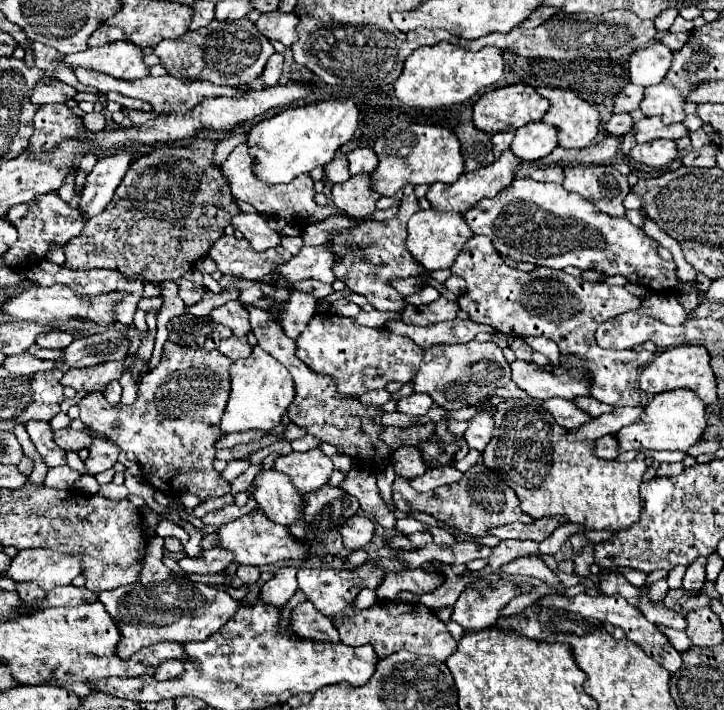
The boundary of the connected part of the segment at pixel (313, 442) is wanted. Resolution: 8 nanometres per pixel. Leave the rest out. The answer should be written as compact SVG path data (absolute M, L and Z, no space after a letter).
M306 434L304 438L298 438L298 440L292 440L292 448L296 452L308 452L312 448L318 448L322 442L318 438L312 438L312 434Z

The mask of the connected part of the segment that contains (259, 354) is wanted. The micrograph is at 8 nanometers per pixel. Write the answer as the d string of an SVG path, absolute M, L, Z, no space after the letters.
M256 346L248 358L236 360L230 366L230 376L232 392L228 406L222 414L220 436L244 430L264 430L264 432L272 430L282 420L282 416L286 414L288 406L294 400L294 382L288 370L276 358L272 358L268 352Z

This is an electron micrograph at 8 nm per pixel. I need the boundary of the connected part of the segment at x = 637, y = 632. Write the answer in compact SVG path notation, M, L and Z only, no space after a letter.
M578 594L576 598L544 596L544 598L538 600L538 604L564 608L564 610L570 610L570 612L578 612L578 614L582 614L584 618L596 618L596 620L600 620L600 622L604 622L604 624L608 622L608 624L620 626L632 642L636 642L648 656L652 656L652 658L654 658L660 666L664 666L668 672L676 672L676 670L682 666L682 656L680 656L680 652L668 642L668 638L656 628L656 624L648 622L638 608L634 608L632 604L628 604L628 602L626 602L624 598L620 598L620 596L604 596L604 594L598 596L598 598L592 598L592 596L588 596L588 594Z

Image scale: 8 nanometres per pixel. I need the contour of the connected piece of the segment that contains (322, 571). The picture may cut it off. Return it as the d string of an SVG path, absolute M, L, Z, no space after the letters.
M380 558L368 560L366 564L362 564L354 570L334 570L334 568L312 568L310 570L310 568L300 568L298 570L298 588L316 606L316 610L320 610L320 614L324 614L326 618L332 620L348 604L354 602L354 598L358 596L358 592L362 588L378 590L378 586L384 582L384 576L386 576L386 570L378 562L380 562Z

